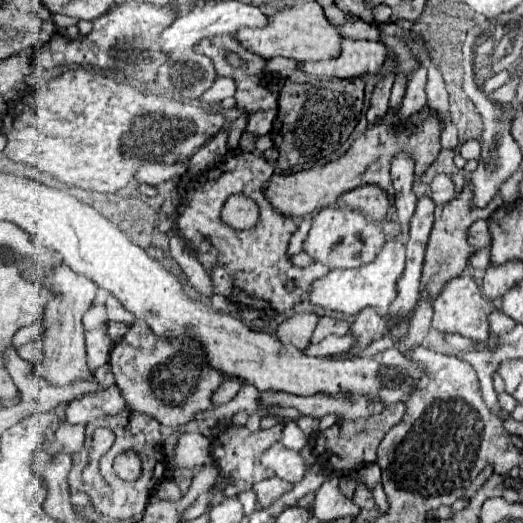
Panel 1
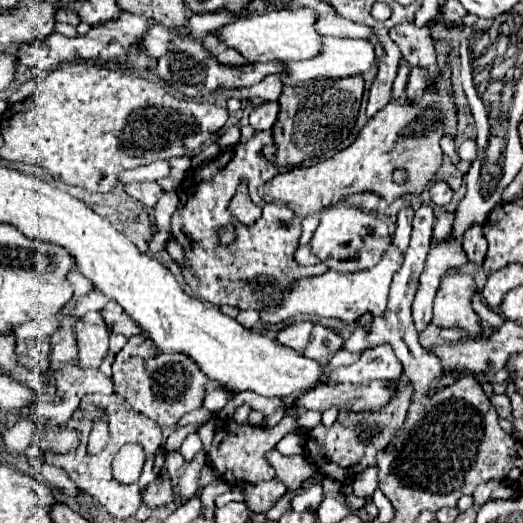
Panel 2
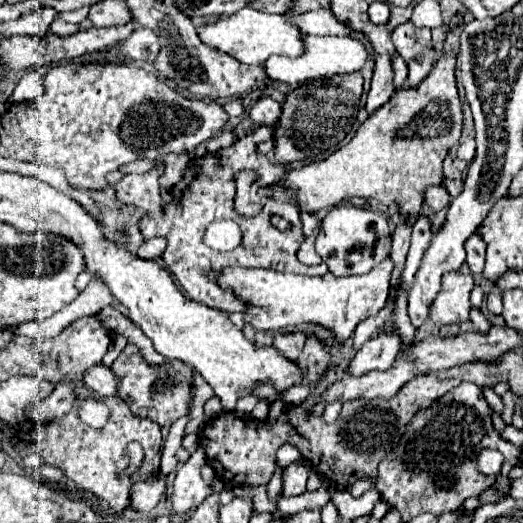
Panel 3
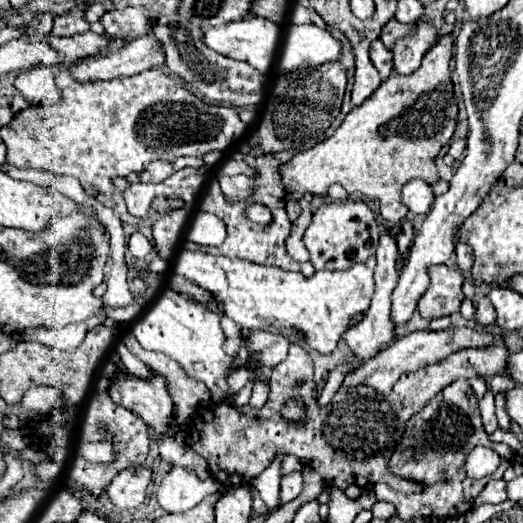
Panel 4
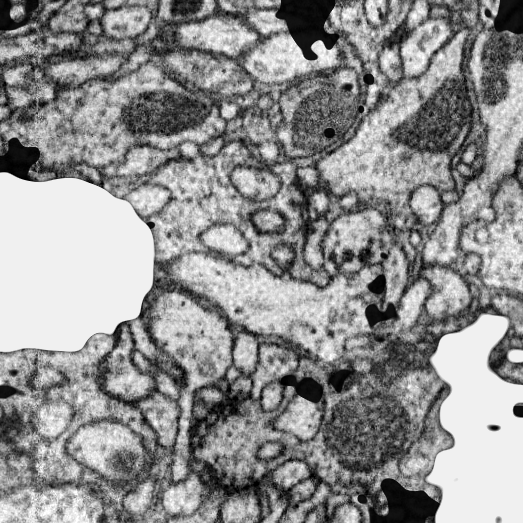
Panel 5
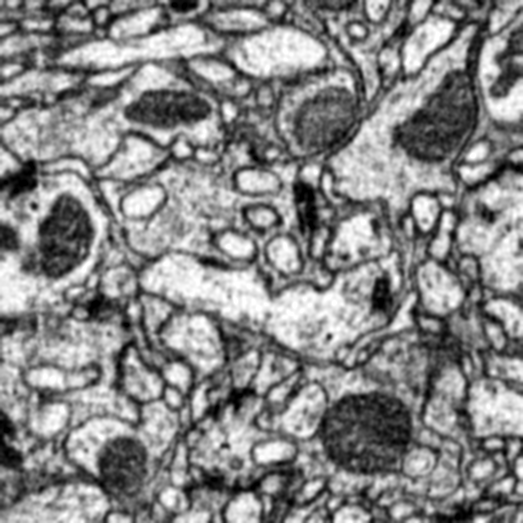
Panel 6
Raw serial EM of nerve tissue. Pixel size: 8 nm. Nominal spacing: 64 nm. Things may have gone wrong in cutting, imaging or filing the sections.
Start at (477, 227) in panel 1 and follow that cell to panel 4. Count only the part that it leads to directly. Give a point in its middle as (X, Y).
(464, 254)

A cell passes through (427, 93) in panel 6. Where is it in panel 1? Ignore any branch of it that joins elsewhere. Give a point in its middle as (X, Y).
(295, 195)

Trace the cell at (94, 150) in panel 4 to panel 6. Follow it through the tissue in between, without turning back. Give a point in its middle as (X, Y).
(160, 104)

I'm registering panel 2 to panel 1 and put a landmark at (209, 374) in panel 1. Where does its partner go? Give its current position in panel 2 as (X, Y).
(209, 374)

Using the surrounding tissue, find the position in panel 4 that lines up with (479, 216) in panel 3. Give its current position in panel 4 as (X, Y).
(468, 211)

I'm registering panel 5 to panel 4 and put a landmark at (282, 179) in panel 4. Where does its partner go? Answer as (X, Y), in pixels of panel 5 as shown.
(298, 186)

